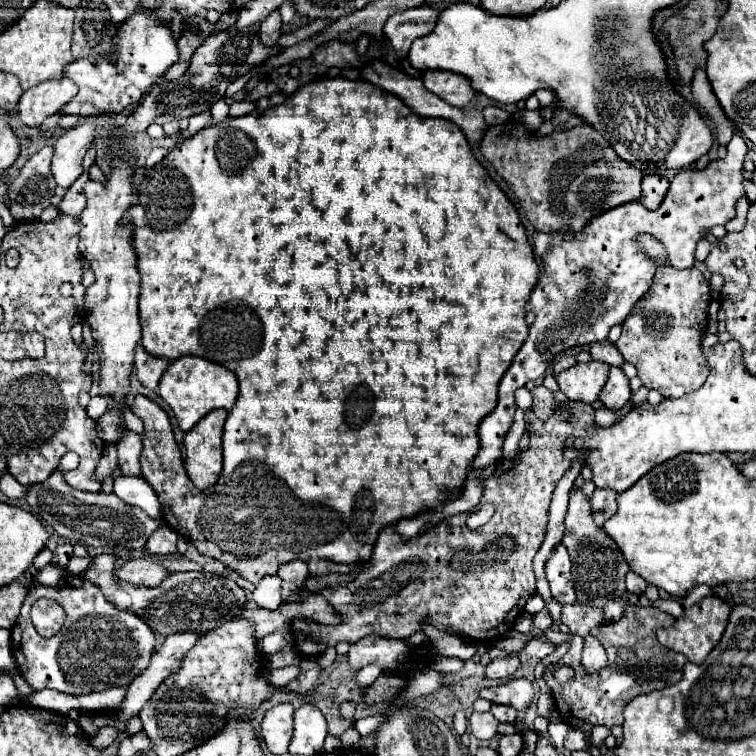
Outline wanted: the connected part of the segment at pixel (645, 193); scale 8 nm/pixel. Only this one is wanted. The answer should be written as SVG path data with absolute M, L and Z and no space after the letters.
M648 175L642 179L642 197L640 197L640 203L654 211L660 207L662 199L666 197L666 191L668 191L668 179L660 177L660 175Z

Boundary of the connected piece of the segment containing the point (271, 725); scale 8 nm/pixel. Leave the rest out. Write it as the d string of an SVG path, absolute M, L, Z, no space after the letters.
M290 703L274 705L260 725L260 739L272 755L282 755L288 751L292 739L292 715L294 707Z

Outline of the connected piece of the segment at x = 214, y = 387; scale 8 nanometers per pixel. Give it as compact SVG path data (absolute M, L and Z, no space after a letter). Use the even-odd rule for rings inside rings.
M186 355L170 363L170 367L166 369L166 375L162 375L160 379L158 393L170 405L170 409L174 411L178 419L180 429L186 433L210 411L214 409L230 411L234 407L236 397L238 397L238 379L232 371L228 371L226 367L218 363L206 361L202 357Z

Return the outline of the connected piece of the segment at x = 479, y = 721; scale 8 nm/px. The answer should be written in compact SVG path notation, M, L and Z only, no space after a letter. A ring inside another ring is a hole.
M474 711L474 713L470 715L468 723L470 723L472 735L474 735L476 739L480 739L480 741L488 741L488 739L492 739L492 737L498 733L498 731L496 731L498 721L494 719L492 713L476 713L476 711Z

